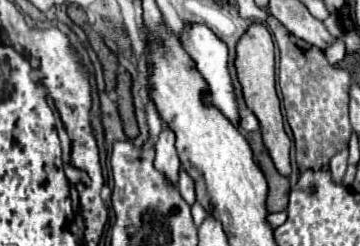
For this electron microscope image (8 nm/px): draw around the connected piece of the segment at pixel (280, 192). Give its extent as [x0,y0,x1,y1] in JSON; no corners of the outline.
[248,132,290,212]

